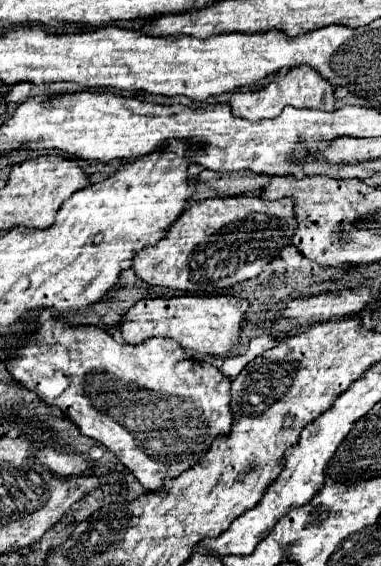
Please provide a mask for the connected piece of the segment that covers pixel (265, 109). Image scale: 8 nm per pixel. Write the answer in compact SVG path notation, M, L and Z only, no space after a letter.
M299 65L287 71L285 77L265 85L259 91L237 91L231 95L229 107L233 111L235 117L243 117L249 121L259 121L259 119L273 119L277 117L283 107L299 107L299 109L319 109L319 111L333 111L335 109L335 93L333 93L333 85L323 79L313 67L309 65Z

